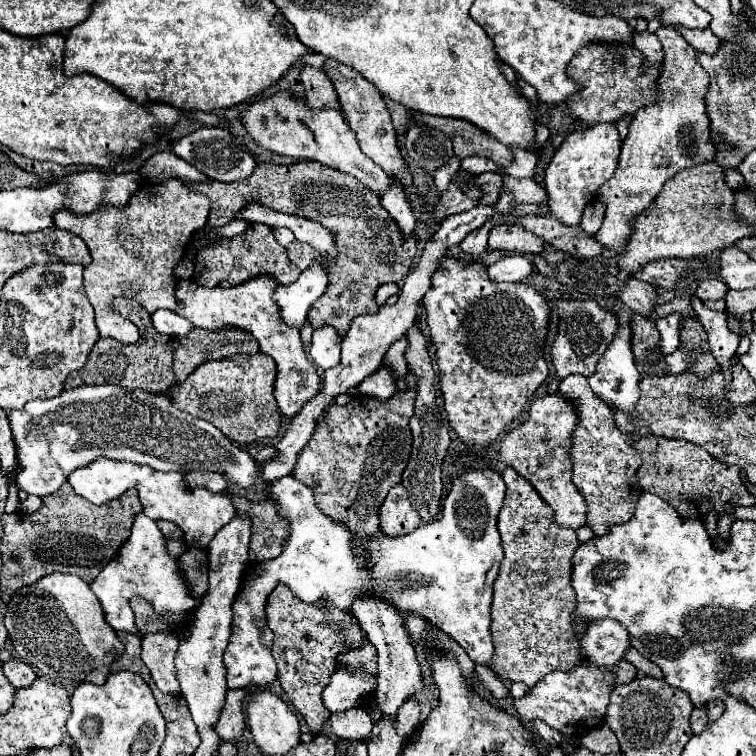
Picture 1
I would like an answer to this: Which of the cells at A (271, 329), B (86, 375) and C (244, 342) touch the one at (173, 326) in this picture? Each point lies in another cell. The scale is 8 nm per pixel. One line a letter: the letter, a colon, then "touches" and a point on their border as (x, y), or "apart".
A: touches (184, 317)
B: touches (157, 329)
C: touches (184, 335)

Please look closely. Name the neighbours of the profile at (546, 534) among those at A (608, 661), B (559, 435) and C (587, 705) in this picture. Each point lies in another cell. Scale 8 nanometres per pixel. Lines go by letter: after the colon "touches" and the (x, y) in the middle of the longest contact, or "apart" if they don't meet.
A: touches (580, 648)
B: touches (541, 498)
C: touches (555, 672)

